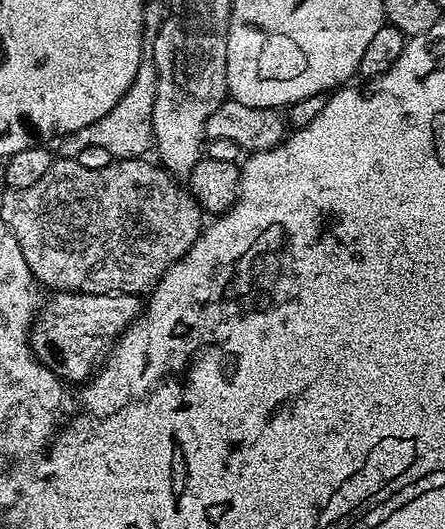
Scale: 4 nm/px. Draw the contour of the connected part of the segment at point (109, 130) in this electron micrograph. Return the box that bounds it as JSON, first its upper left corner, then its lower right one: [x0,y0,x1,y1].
[48,57,158,159]

